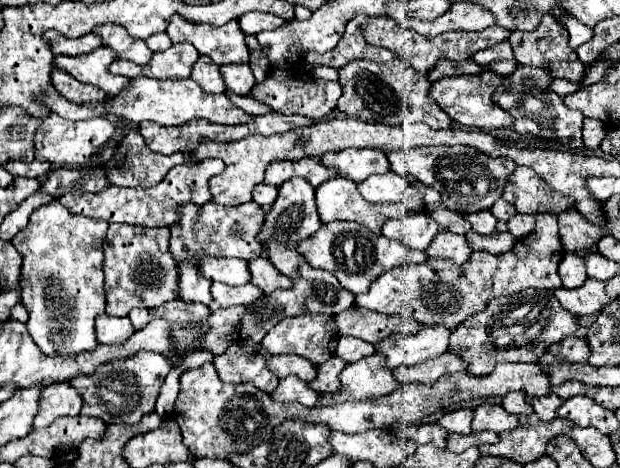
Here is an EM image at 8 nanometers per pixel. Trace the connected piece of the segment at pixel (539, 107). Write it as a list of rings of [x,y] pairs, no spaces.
[[[517,66],[517,70],[509,78],[511,78],[509,90],[503,90],[503,86],[501,86],[493,96],[493,102],[497,102],[503,110],[507,110],[513,116],[513,120],[515,120],[513,130],[517,130],[521,136],[555,140],[557,144],[571,148],[571,150],[583,148],[583,138],[581,138],[583,116],[577,110],[565,108],[563,98],[549,90],[553,76],[545,68]]]

